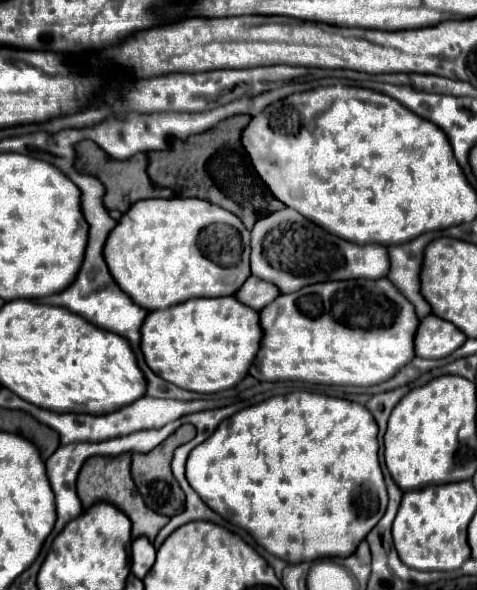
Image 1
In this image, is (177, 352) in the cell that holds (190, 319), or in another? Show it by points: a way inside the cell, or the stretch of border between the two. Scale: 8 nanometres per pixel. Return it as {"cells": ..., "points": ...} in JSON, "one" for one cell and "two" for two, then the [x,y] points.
{"cells":"one","points":[[179,347]]}

